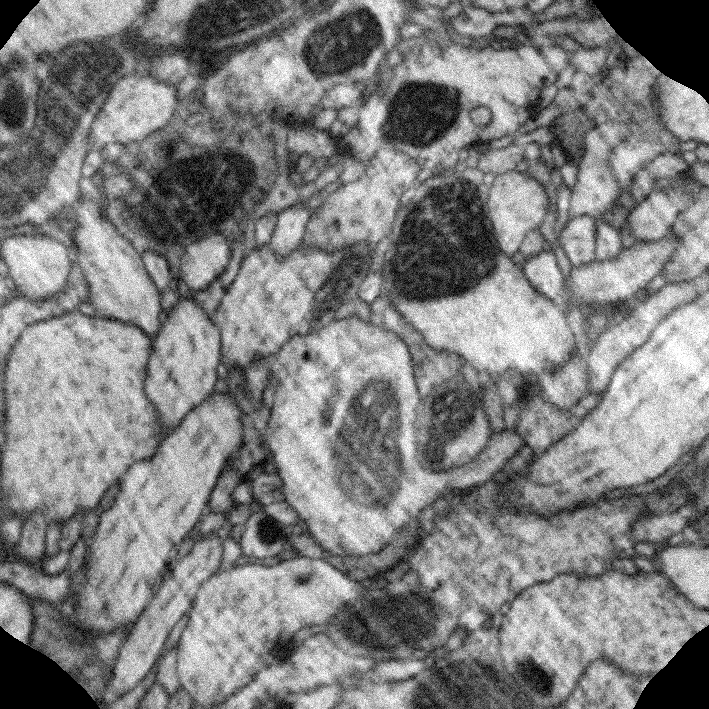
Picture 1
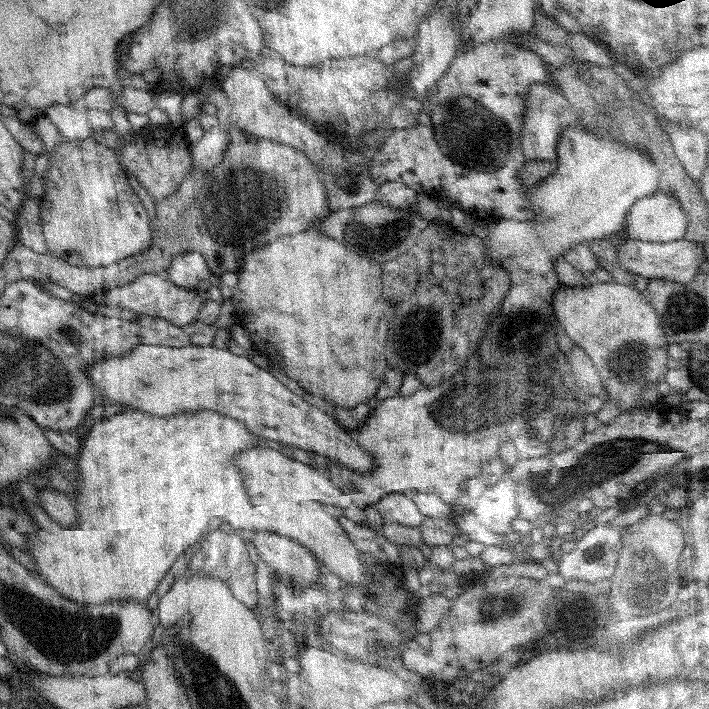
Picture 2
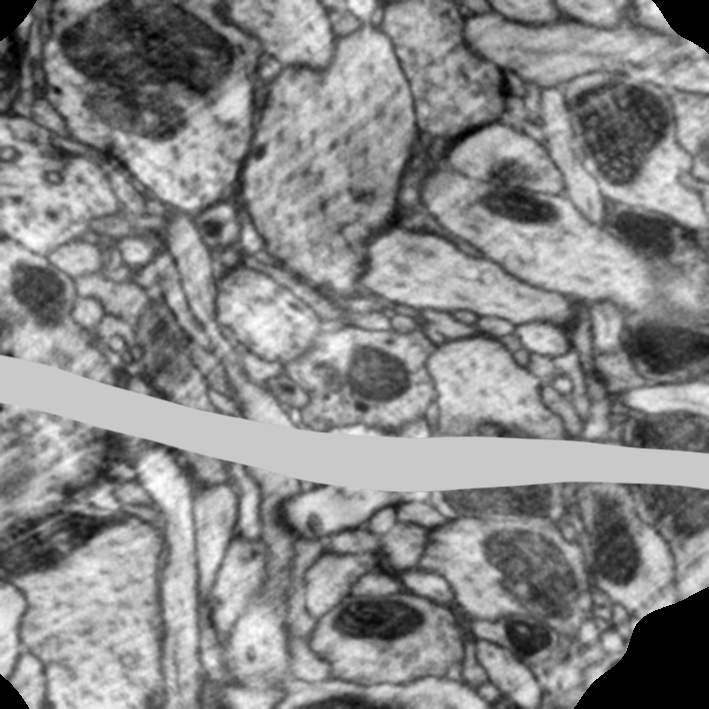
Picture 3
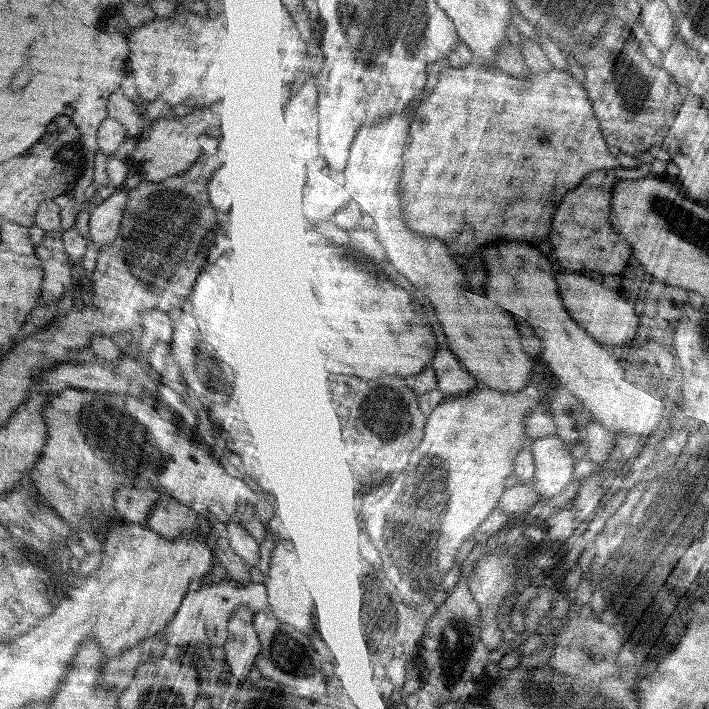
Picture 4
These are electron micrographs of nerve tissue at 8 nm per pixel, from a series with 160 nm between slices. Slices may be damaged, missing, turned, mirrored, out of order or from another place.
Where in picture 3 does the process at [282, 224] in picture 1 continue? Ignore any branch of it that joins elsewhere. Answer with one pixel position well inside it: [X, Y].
[539, 337]

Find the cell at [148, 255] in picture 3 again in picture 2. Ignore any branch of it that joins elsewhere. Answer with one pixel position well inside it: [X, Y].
[190, 272]

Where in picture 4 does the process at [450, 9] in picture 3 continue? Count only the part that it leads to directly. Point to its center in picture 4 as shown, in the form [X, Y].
[584, 241]

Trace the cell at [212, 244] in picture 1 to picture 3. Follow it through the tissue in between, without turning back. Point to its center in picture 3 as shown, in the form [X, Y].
[503, 154]

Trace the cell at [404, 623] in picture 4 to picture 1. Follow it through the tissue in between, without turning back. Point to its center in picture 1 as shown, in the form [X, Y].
[518, 201]

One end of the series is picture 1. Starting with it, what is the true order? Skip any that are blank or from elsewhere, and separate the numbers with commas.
1, 2, 4, 3

